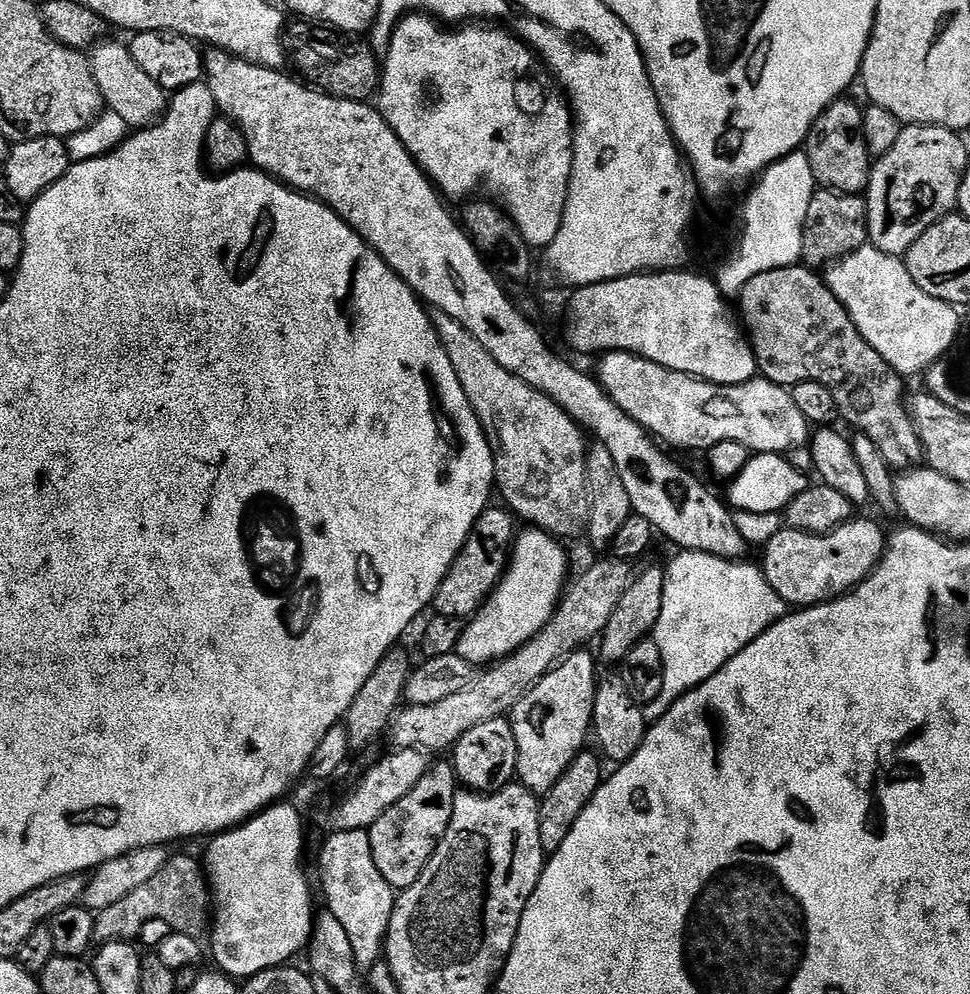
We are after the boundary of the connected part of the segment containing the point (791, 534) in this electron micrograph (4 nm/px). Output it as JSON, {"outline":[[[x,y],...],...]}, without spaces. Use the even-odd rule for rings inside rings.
{"outline":[[[853,518],[825,536],[811,536],[784,526],[763,545],[762,571],[774,594],[778,594],[785,605],[813,608],[858,587],[884,557],[885,547],[886,532],[872,520]]]}

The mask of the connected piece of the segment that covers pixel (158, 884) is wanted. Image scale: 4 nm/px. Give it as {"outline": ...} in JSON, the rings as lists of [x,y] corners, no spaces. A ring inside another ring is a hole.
{"outline":[[[173,855],[169,858],[166,866],[162,866],[162,870],[158,870],[158,874],[154,874],[154,878],[150,878],[150,882],[146,882],[146,886],[138,886],[138,890],[134,890],[134,894],[122,898],[122,902],[118,902],[115,906],[109,906],[107,910],[98,913],[96,918],[97,941],[100,944],[115,940],[135,941],[142,928],[151,919],[166,919],[173,932],[181,932],[187,936],[199,937],[203,928],[205,931],[210,920],[210,881],[201,861],[199,864],[192,856]]]}

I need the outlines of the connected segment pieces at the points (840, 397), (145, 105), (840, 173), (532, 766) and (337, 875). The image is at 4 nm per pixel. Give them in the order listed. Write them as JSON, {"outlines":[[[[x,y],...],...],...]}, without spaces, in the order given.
{"outlines":[[[[807,266],[766,270],[766,274],[758,274],[758,278],[750,278],[750,282],[746,282],[738,303],[738,316],[763,379],[781,386],[791,386],[803,380],[822,382],[822,386],[834,394],[840,420],[853,424],[859,435],[870,438],[892,469],[907,470],[917,467],[924,460],[924,447],[916,433],[916,421],[912,419],[906,396],[904,400],[905,381],[886,363],[882,354],[878,354],[878,350],[862,338],[858,326],[854,326],[842,302],[834,298],[827,279],[819,271]]],[[[97,43],[90,52],[94,82],[98,82],[98,90],[102,94],[107,111],[118,114],[118,118],[122,118],[122,122],[126,122],[132,130],[155,124],[167,109],[169,93],[165,92],[162,86],[158,86],[158,82],[154,82],[150,74],[142,71],[142,66],[134,62],[123,43],[108,43]]],[[[848,99],[835,100],[817,118],[808,131],[808,139],[804,141],[802,150],[810,158],[810,170],[814,170],[814,178],[821,189],[858,196],[868,191],[874,157],[862,134],[864,108]]],[[[588,650],[570,653],[512,708],[510,719],[518,746],[516,780],[531,792],[548,792],[566,774],[578,753],[585,751],[584,739],[593,731],[592,711],[598,681],[598,660],[593,653],[592,656]]],[[[367,829],[333,831],[331,835],[325,842],[318,860],[322,886],[328,902],[326,906],[332,916],[345,927],[357,967],[369,970],[383,957],[396,892],[382,877],[382,872],[374,863]]]]}

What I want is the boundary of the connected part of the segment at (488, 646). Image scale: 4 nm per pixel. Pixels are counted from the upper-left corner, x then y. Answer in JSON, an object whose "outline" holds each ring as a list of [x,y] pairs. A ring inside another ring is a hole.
{"outline":[[[525,527],[517,535],[510,553],[508,568],[500,585],[488,601],[478,609],[464,626],[464,639],[458,652],[476,666],[488,666],[534,639],[556,613],[556,606],[564,594],[568,576],[568,556],[557,537],[541,528]]]}

